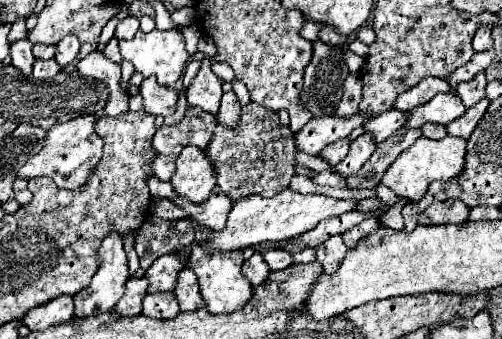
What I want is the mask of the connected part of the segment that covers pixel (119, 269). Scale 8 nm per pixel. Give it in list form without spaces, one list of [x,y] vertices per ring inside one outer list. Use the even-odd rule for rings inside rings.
[[[109,232],[103,238],[103,244],[99,246],[99,268],[95,276],[91,278],[91,284],[83,288],[83,292],[77,292],[73,296],[75,300],[75,316],[85,318],[85,316],[97,316],[103,312],[111,312],[111,308],[117,304],[117,300],[125,292],[125,282],[129,278],[129,268],[127,268],[127,256],[123,252],[123,240],[117,232]]]

